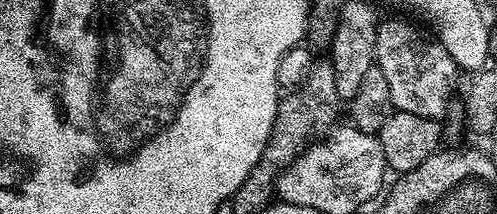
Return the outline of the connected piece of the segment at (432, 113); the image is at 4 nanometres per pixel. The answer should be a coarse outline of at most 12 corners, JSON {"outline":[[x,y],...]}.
{"outline":[[396,17],[376,27],[374,65],[393,110],[440,119],[458,68]]}

